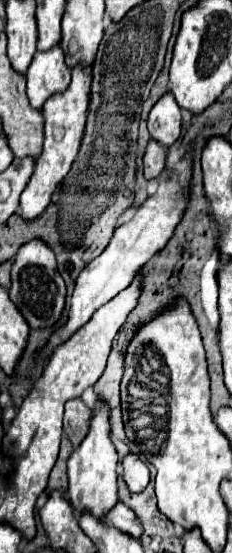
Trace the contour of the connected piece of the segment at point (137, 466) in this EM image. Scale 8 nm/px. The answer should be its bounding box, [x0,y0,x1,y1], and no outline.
[122,454,150,492]

